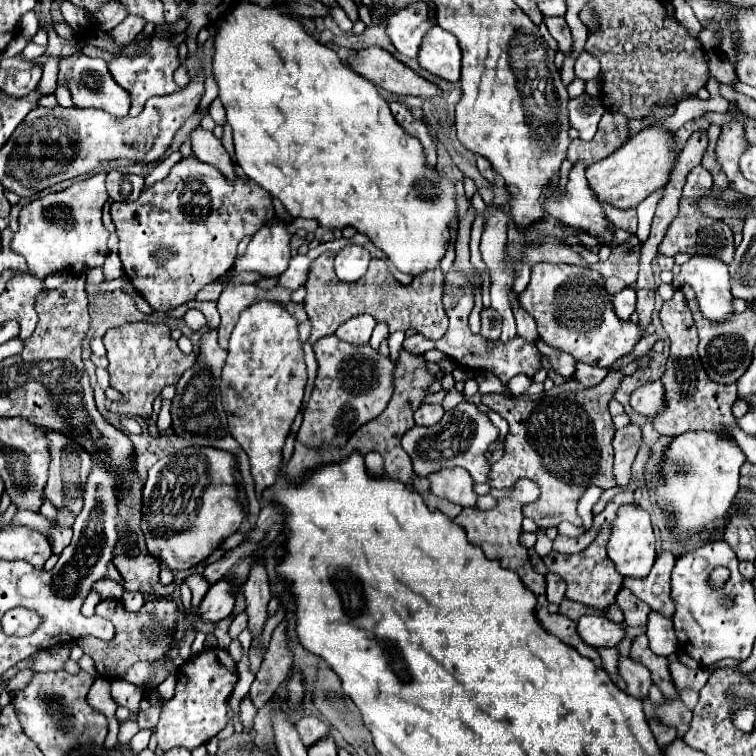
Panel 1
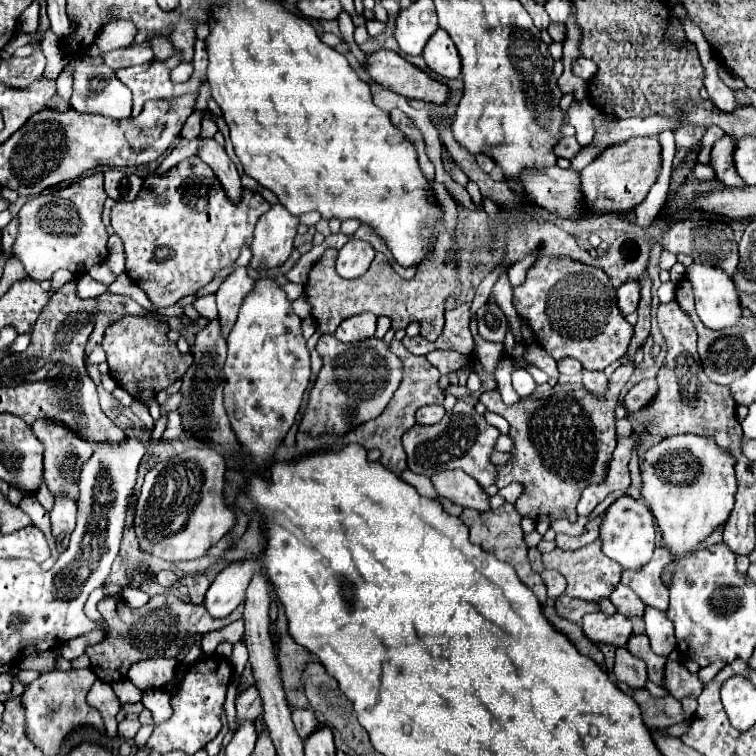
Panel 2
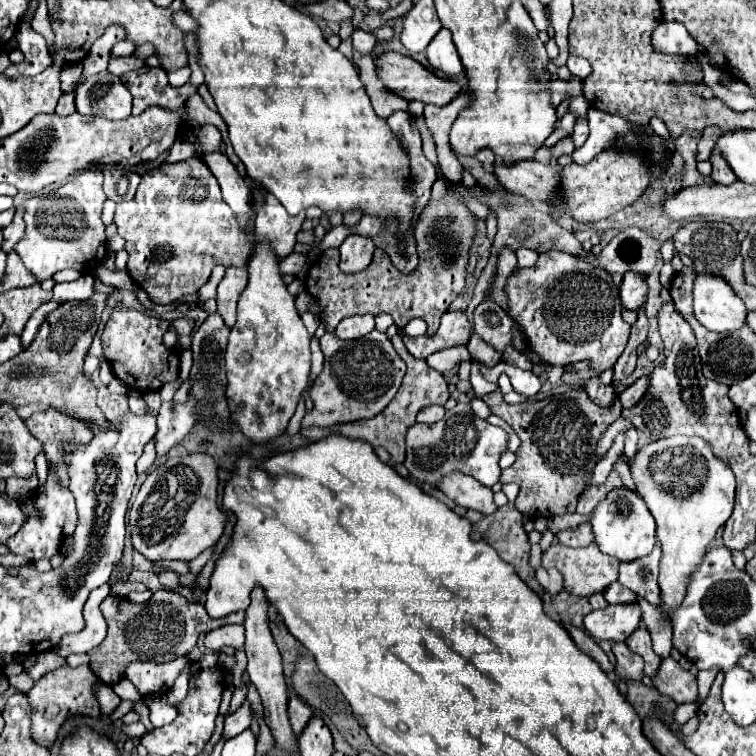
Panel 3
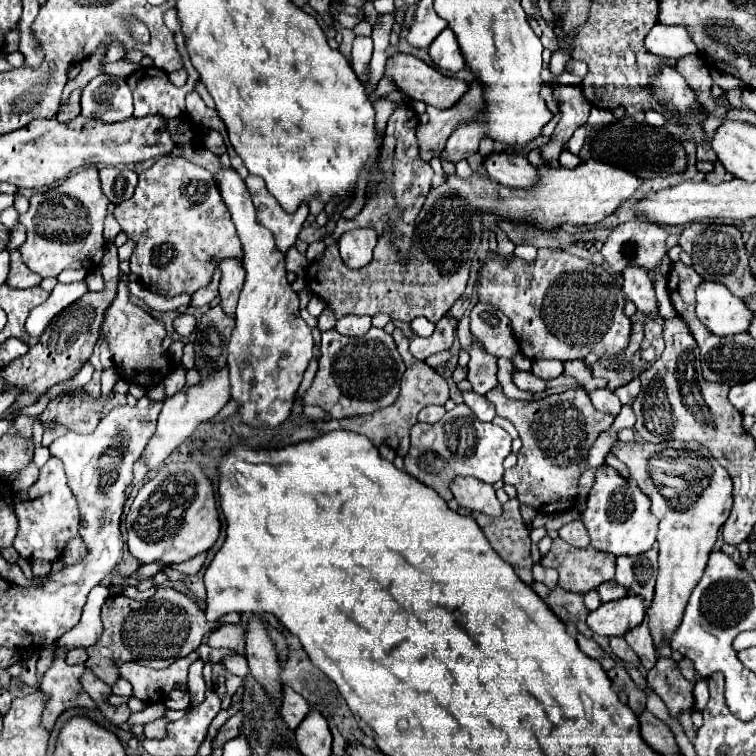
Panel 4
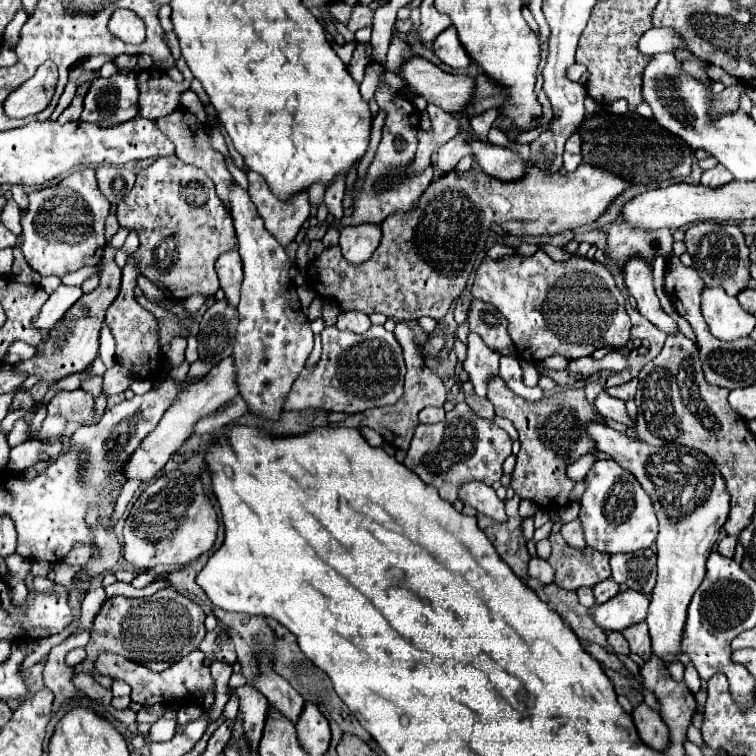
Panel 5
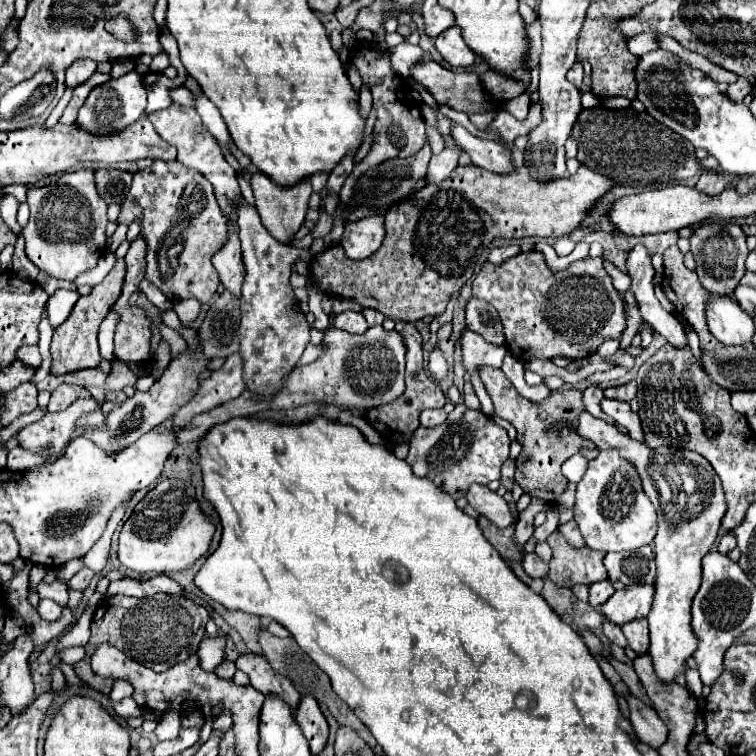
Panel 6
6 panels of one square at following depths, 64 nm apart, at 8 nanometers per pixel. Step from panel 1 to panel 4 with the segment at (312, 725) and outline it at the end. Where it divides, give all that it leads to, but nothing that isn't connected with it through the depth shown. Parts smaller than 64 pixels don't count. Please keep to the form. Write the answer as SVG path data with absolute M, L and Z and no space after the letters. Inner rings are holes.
M284 686L284 704L280 706L280 714L292 732L300 726L308 712L310 712L308 702L300 694L292 692L292 688Z

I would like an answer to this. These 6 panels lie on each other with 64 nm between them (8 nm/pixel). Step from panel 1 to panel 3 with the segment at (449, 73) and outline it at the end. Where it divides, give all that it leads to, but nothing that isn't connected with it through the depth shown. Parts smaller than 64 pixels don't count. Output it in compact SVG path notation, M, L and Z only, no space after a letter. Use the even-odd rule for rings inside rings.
M442 28L432 38L432 42L426 48L426 58L434 70L444 72L446 76L458 76L464 70L456 46L452 42L452 36L446 28Z

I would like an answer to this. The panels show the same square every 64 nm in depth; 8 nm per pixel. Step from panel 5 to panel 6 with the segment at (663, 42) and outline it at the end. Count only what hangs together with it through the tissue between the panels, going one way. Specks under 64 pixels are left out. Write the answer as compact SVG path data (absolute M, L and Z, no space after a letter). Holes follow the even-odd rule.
M642 32L628 40L628 50L634 52L636 56L644 56L648 50L652 52L656 48L660 48L660 46L658 46L658 34L654 34L654 32Z

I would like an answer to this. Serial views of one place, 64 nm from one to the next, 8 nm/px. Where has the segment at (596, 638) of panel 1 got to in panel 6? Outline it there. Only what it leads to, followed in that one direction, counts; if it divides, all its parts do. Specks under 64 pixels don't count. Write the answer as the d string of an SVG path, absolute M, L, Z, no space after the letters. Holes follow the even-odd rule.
M648 584L626 586L622 590L616 590L610 596L610 600L602 604L600 614L616 626L632 622L636 618L646 618L652 606L652 596L654 596L654 586Z

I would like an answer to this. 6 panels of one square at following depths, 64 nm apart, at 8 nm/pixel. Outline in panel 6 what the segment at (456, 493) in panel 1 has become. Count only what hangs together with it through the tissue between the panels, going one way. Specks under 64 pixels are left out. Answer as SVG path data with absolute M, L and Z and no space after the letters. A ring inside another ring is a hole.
M472 484L466 492L466 500L474 510L494 522L498 528L506 528L508 524L512 524L512 512L508 508L508 502L492 492L488 486Z

